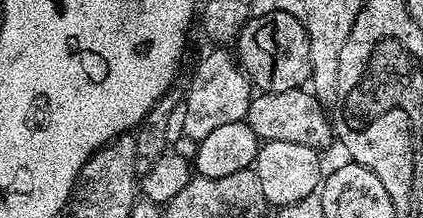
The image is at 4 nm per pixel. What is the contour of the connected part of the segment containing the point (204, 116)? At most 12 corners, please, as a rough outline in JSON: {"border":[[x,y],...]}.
{"border":[[212,48],[183,99],[184,136],[243,122],[254,87],[239,61]]}

